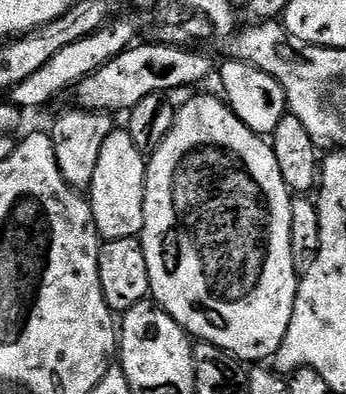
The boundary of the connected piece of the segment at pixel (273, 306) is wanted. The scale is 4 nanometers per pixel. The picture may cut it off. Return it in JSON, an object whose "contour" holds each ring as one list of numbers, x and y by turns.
{"contour":[[219,95,216,96,196,96,193,100,186,101,184,105,181,103,170,134,166,134,166,138,151,153,150,159,147,161,148,173,146,174,146,186,144,187,144,228,140,231,138,239,140,245,144,247,144,253,146,254,146,270,150,270,150,286,152,287,150,293,151,299,159,304,166,314,170,314,170,318,174,318,174,322,178,322,180,327,188,333,189,337,206,344,218,346,222,350,229,352,230,355,237,356,242,362,249,362,248,360,256,360,252,362,264,362,267,361,264,360,267,356,268,359,275,357,276,352,282,346,282,338,286,338,286,330,290,326,290,314,294,314,298,273,294,258,290,254,290,218,292,217,293,193,286,186,286,182,282,178,282,170,278,170,278,158,274,158,274,150,272,149,271,143,269,143,265,137,258,136,256,133,251,132,251,130,233,114,232,109,228,107,227,103,225,103]]}

